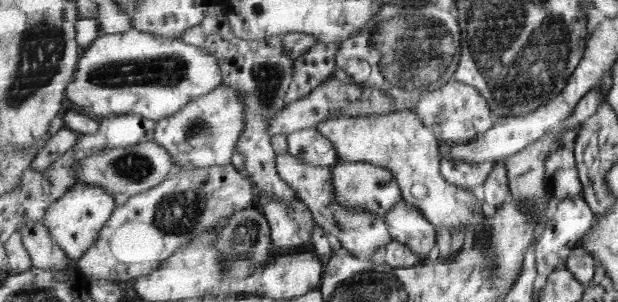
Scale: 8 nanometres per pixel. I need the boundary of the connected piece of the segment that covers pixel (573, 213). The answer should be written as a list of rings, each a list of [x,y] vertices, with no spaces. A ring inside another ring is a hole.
[[[582,193],[579,197],[567,198],[552,203],[549,220],[536,243],[536,260],[539,275],[551,275],[557,268],[565,266],[575,248],[581,248],[581,241],[593,231],[597,223],[596,214]]]

